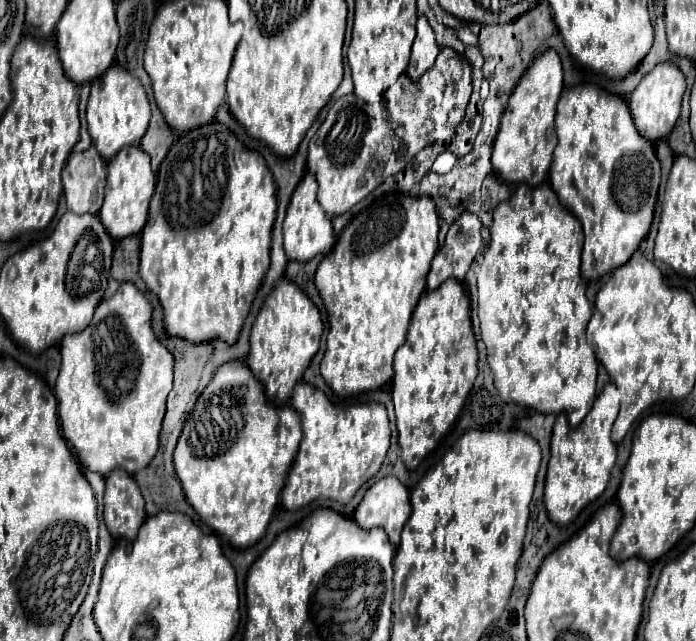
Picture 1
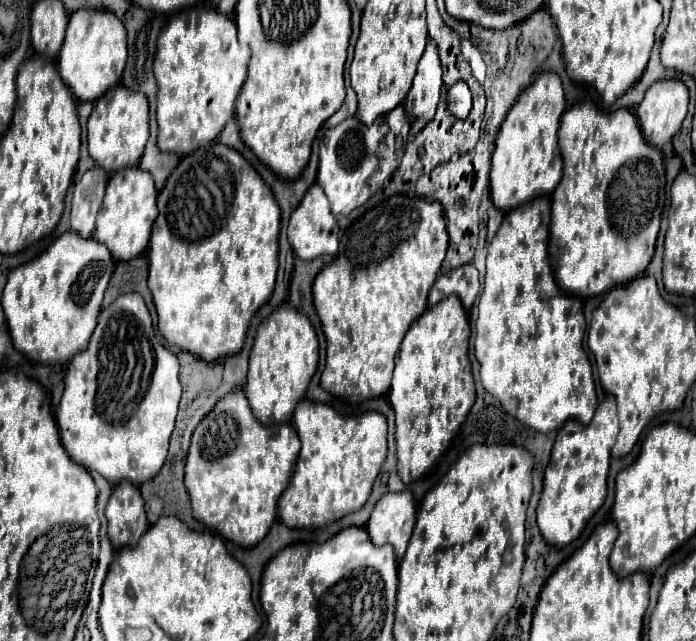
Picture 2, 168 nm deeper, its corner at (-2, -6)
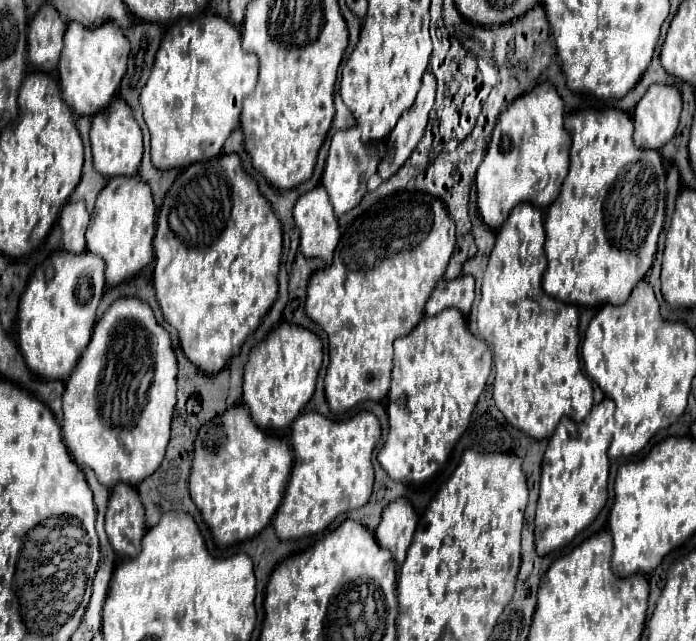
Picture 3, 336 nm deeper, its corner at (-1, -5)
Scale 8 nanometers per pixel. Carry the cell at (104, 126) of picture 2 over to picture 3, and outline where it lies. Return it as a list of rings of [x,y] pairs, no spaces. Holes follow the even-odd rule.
[[[115,99],[107,109],[95,113],[91,125],[91,149],[93,149],[93,167],[103,177],[117,175],[135,175],[143,155],[143,135],[137,125],[131,107],[123,99]]]

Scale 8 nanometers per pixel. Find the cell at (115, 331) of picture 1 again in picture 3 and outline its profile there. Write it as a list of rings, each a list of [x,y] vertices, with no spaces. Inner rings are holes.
[[[117,299],[93,329],[91,343],[73,369],[63,393],[63,441],[81,467],[91,467],[105,487],[119,481],[139,485],[165,459],[169,429],[177,403],[177,359],[167,331],[155,321],[151,307],[141,299]]]

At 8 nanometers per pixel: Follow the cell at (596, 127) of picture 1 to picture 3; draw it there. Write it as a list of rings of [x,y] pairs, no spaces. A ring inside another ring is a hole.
[[[605,109],[605,111],[577,111],[565,117],[565,129],[571,135],[571,165],[569,165],[569,175],[561,187],[559,197],[549,205],[545,213],[545,255],[547,255],[547,269],[543,275],[543,289],[547,295],[571,303],[571,305],[601,305],[601,303],[611,303],[611,305],[623,305],[627,297],[631,295],[631,289],[635,287],[637,281],[641,281],[647,273],[647,269],[653,265],[655,251],[657,251],[657,239],[663,229],[665,221],[665,167],[659,151],[651,149],[637,149],[633,145],[631,137],[631,117],[621,111],[621,109]]]

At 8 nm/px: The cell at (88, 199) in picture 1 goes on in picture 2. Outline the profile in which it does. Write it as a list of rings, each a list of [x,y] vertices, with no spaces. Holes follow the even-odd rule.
[[[92,168],[74,182],[70,230],[76,232],[80,238],[90,238],[94,232],[94,220],[102,206],[106,178],[108,174],[102,168]]]

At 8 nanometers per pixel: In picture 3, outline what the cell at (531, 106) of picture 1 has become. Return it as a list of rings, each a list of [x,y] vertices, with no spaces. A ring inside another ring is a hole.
[[[545,81],[513,101],[493,129],[485,159],[477,169],[477,205],[483,221],[499,229],[517,203],[531,201],[549,207],[569,169],[569,135],[563,129],[563,99],[553,83]]]

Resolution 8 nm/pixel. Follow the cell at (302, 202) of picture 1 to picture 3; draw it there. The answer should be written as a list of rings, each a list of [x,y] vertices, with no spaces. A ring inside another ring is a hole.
[[[323,185],[299,197],[293,207],[293,219],[301,235],[301,253],[331,263],[341,233]]]

